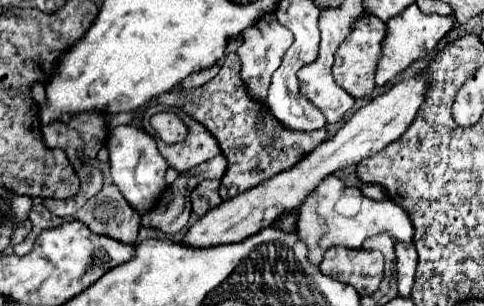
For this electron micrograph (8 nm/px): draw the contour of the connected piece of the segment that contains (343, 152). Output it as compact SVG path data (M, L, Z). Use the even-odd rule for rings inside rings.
M416 75L410 79L400 81L390 91L378 95L368 105L358 109L350 121L340 127L340 131L324 141L324 145L318 145L308 157L302 157L292 169L286 169L278 173L276 177L270 177L268 181L262 181L260 185L246 189L244 193L222 201L222 205L210 209L198 223L194 223L184 241L192 247L210 247L210 245L222 245L222 243L238 243L246 237L256 235L260 229L270 227L274 221L278 221L284 213L290 213L298 209L304 199L320 185L320 181L344 167L358 165L362 159L376 155L380 149L396 141L414 121L420 105L424 103L426 95L426 81L424 77Z

